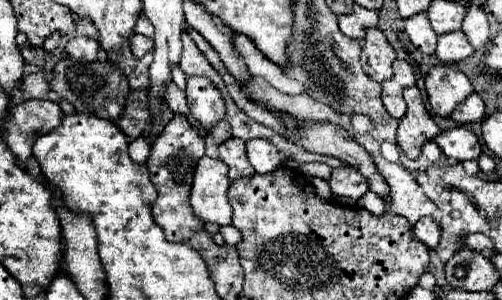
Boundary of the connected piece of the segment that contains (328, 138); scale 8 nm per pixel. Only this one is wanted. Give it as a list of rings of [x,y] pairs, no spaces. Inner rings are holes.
[[[300,124],[300,128],[302,128],[302,134],[294,134],[292,130],[286,130],[286,138],[288,138],[290,142],[294,142],[294,144],[300,144],[300,146],[306,148],[308,152],[328,154],[328,156],[340,158],[342,162],[346,162],[346,164],[358,168],[358,170],[370,180],[370,190],[372,190],[372,192],[376,192],[376,194],[378,194],[380,198],[384,198],[384,200],[390,198],[390,188],[388,188],[384,176],[378,172],[376,164],[372,162],[372,156],[352,138],[352,134],[350,134],[348,130],[344,130],[344,128],[336,126],[336,124],[310,124],[310,126],[308,126],[308,124]]]

